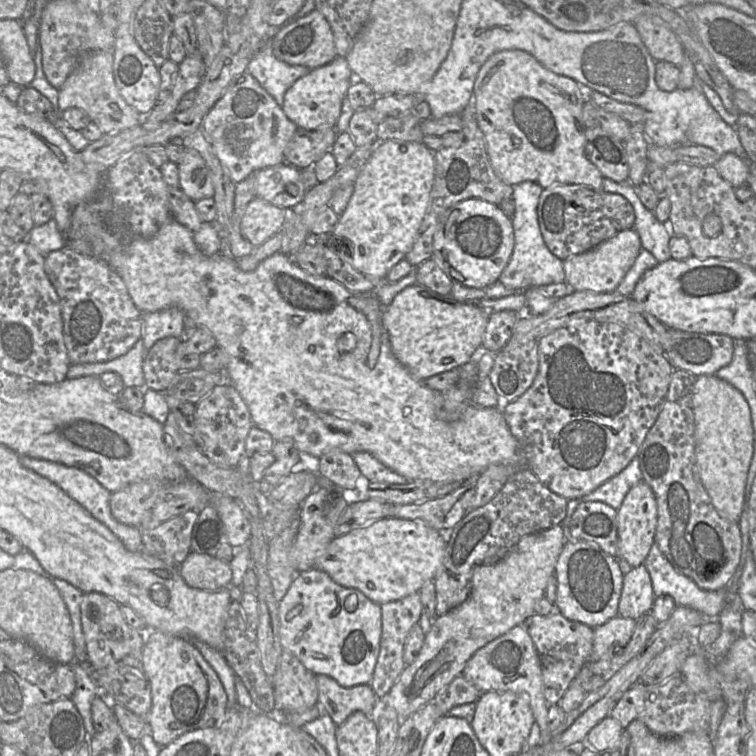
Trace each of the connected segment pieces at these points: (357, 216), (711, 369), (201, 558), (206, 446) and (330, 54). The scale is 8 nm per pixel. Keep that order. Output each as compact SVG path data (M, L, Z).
M400 140L381 141L360 171L353 186L354 192L332 234L349 241L353 248L352 265L374 281L377 287L384 282L391 268L404 259L412 249L425 214L435 180L435 152L424 143Z
M668 328L667 348L662 352L674 369L686 370L695 376L714 375L732 361L734 339L724 334L690 333Z
M190 552L178 571L188 586L200 590L216 591L232 584L230 563L207 554Z
M217 385L196 403L194 440L204 455L221 468L235 468L246 457L245 443L253 421L249 409L233 385Z
M317 9L280 29L272 39L272 49L278 60L289 65L305 66L310 70L322 67L337 57L330 24Z

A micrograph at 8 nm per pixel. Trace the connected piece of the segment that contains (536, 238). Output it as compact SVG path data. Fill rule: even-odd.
M524 181L513 186L512 200L515 212L512 216L514 248L510 260L502 271L499 282L511 291L525 291L530 287L559 284L565 282L563 261L553 255L544 243L537 207L544 189L532 181Z

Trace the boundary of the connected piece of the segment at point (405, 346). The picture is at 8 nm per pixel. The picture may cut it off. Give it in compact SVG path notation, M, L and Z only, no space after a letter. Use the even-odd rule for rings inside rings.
M415 284L403 289L384 308L382 324L395 357L415 378L424 381L476 359L482 350L489 313Z

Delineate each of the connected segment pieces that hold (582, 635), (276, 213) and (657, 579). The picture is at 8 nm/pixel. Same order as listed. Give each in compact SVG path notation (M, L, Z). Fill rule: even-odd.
M560 613L548 616L534 614L519 626L527 631L538 653L545 699L549 706L558 704L571 682L589 661L593 649L594 629L570 621Z
M255 197L245 209L240 229L243 237L257 247L279 232L286 221L286 209Z
M655 542L643 565L650 575L655 598L669 595L676 606L695 609L708 619L717 619L729 602L726 588L702 590L691 579L678 573Z

